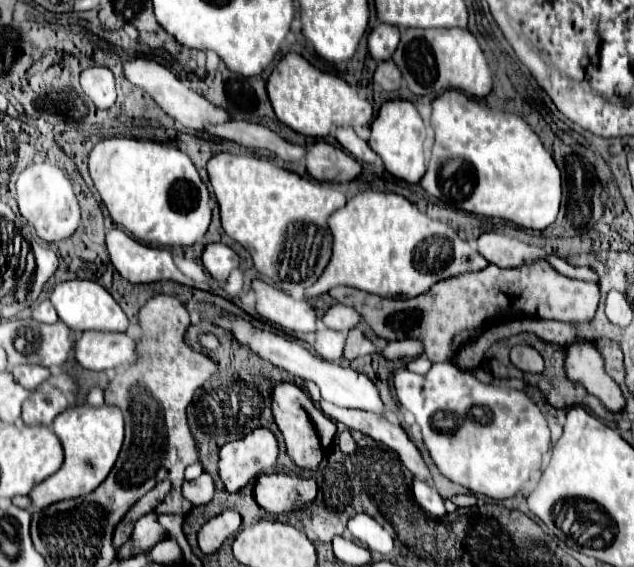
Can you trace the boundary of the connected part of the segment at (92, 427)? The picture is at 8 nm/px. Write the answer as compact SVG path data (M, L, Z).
M86 402L72 404L56 416L52 430L64 448L64 464L56 474L32 488L30 500L34 508L44 508L66 498L84 496L102 484L102 480L112 470L124 442L124 416L118 406L90 406Z

